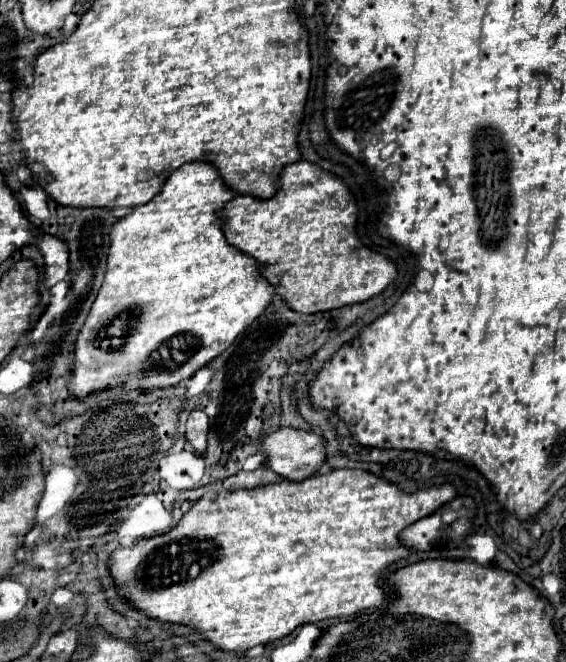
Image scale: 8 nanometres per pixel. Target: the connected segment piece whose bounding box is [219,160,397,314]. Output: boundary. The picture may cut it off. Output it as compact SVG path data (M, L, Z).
M297 160L295 164L283 168L283 172L279 174L279 192L275 192L271 200L237 196L219 210L219 218L225 220L225 240L229 240L233 248L255 258L263 278L267 278L269 284L285 290L281 298L295 312L315 314L365 302L379 294L397 276L397 268L391 260L359 244L355 234L357 204L349 188L333 174L327 174L319 166L305 160Z

